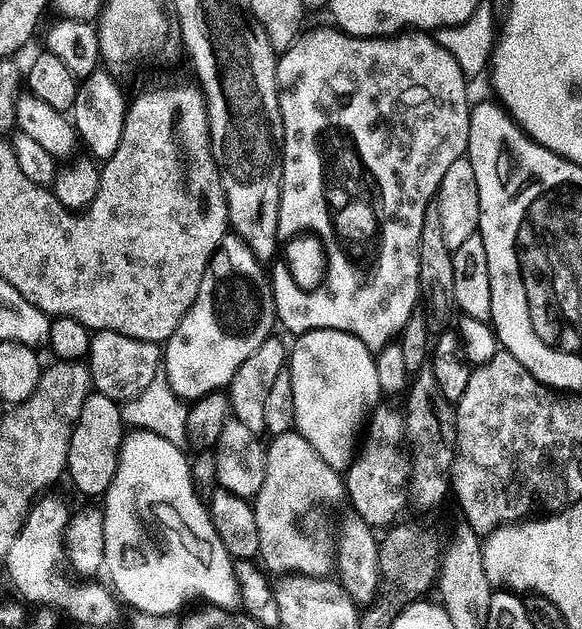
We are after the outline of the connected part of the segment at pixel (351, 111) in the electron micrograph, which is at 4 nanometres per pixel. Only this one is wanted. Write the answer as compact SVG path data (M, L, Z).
M330 28L330 30L313 30L302 33L297 43L291 49L284 51L277 59L277 86L281 90L281 111L283 112L283 128L285 129L285 144L283 157L281 159L281 207L279 208L279 254L285 262L278 261L271 270L271 281L273 283L273 299L277 305L277 321L283 327L293 333L293 336L310 334L316 330L338 330L354 334L369 350L380 352L388 346L407 328L408 322L412 320L414 313L418 311L421 296L421 265L419 264L419 236L423 236L423 220L425 214L434 205L437 190L443 184L443 176L451 169L455 160L466 157L469 152L469 141L471 140L471 101L469 102L469 86L463 68L455 60L451 52L441 47L435 40L434 35L429 32L402 32L396 36L387 38L352 38L342 30Z

